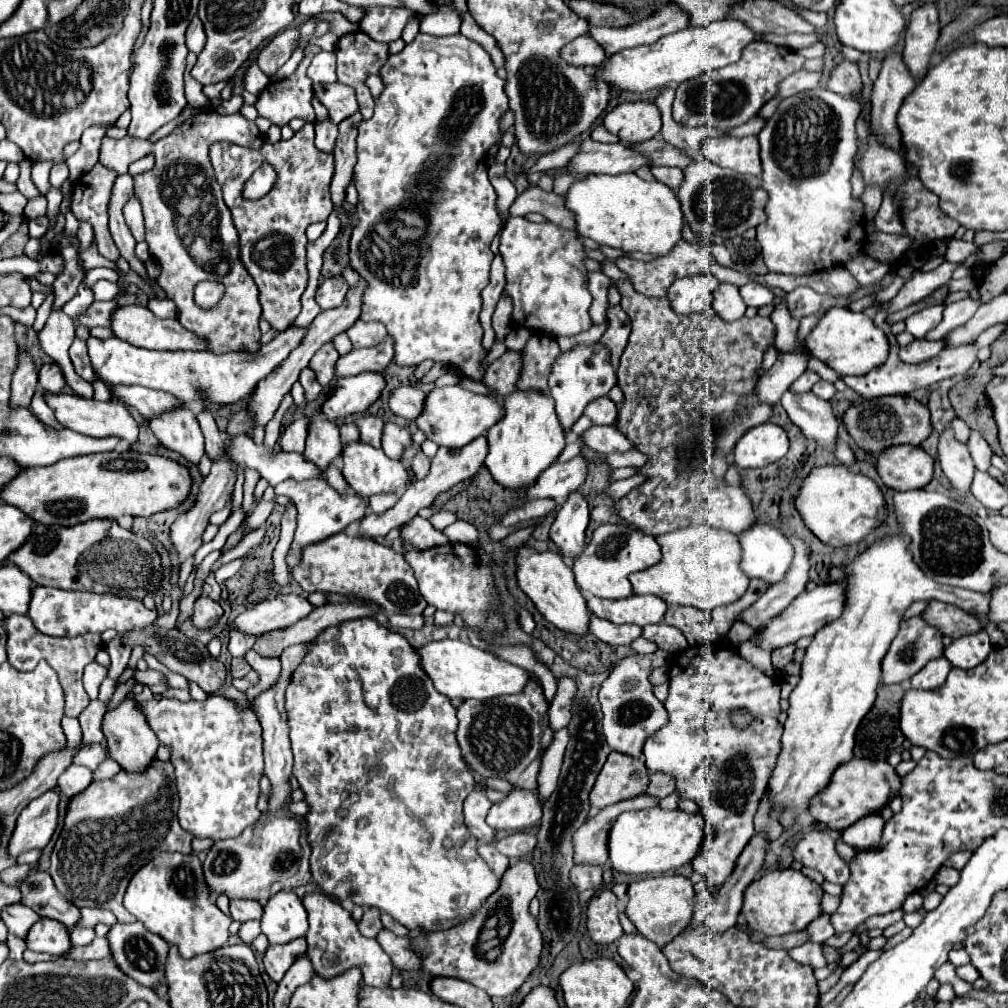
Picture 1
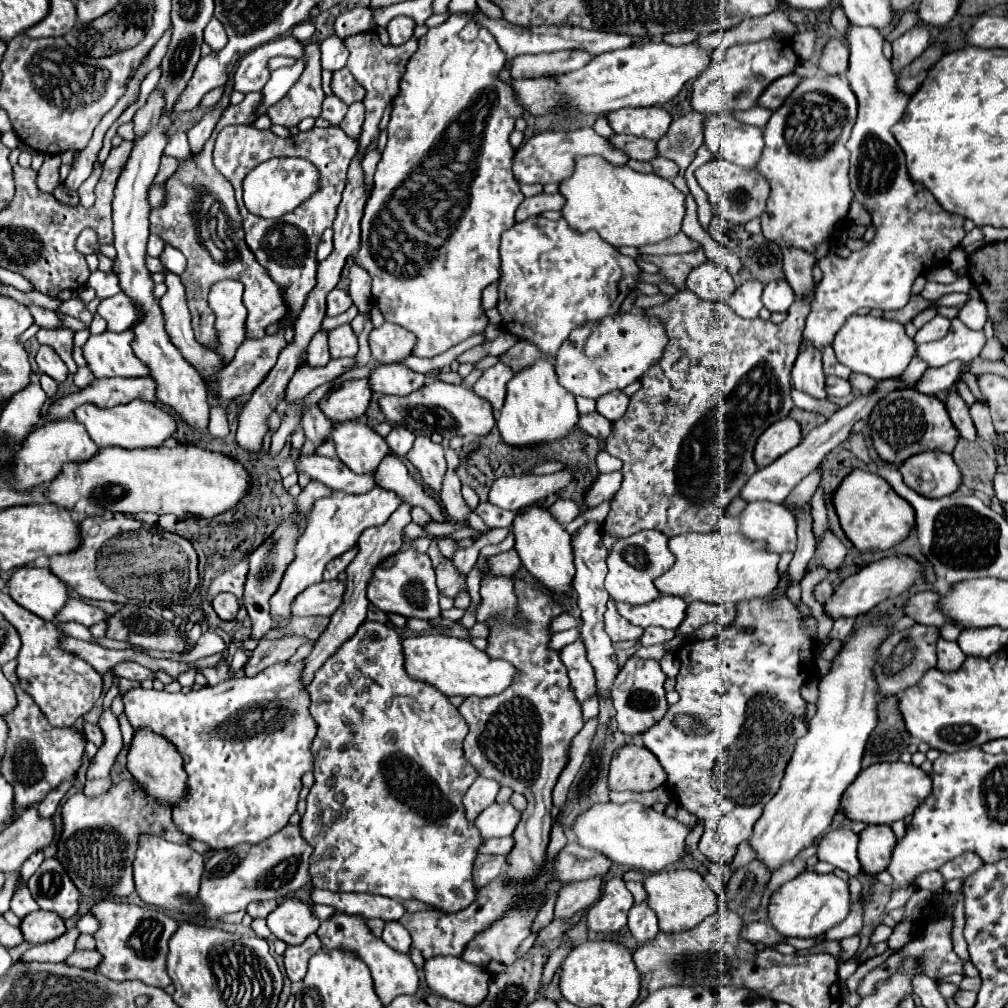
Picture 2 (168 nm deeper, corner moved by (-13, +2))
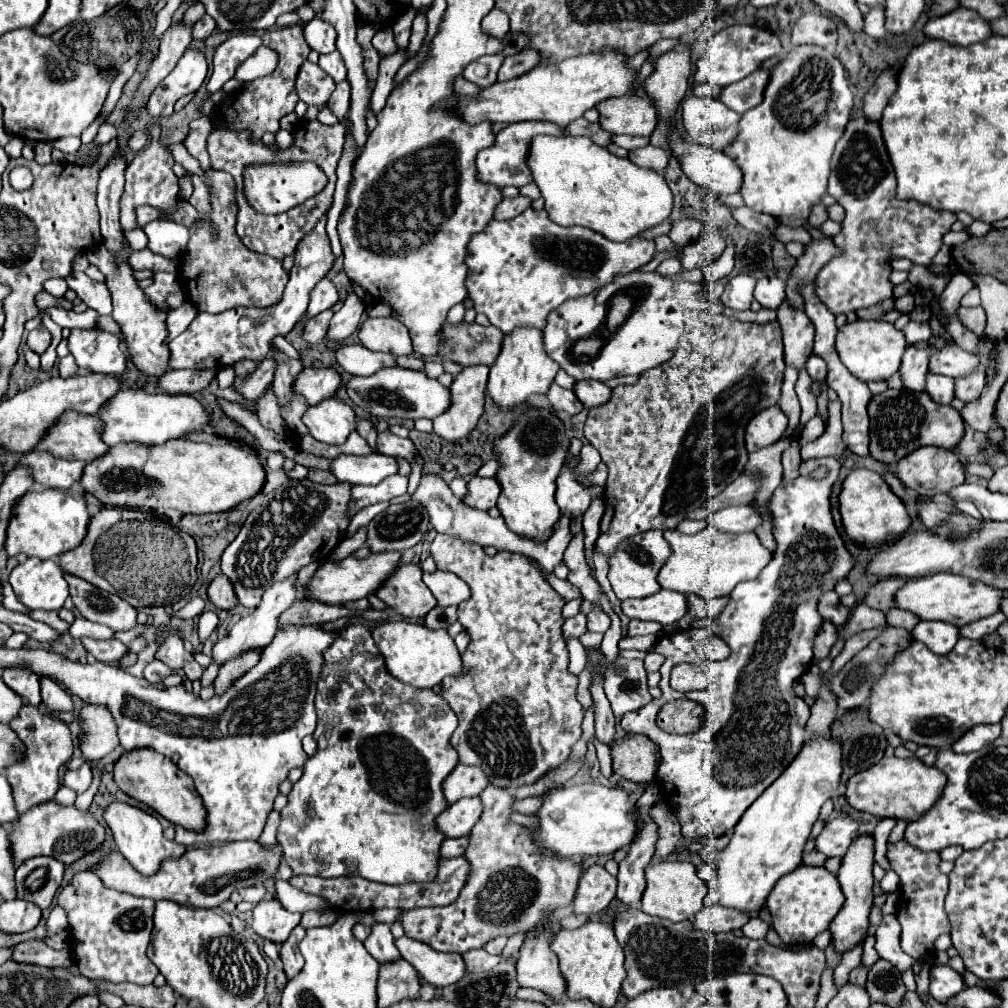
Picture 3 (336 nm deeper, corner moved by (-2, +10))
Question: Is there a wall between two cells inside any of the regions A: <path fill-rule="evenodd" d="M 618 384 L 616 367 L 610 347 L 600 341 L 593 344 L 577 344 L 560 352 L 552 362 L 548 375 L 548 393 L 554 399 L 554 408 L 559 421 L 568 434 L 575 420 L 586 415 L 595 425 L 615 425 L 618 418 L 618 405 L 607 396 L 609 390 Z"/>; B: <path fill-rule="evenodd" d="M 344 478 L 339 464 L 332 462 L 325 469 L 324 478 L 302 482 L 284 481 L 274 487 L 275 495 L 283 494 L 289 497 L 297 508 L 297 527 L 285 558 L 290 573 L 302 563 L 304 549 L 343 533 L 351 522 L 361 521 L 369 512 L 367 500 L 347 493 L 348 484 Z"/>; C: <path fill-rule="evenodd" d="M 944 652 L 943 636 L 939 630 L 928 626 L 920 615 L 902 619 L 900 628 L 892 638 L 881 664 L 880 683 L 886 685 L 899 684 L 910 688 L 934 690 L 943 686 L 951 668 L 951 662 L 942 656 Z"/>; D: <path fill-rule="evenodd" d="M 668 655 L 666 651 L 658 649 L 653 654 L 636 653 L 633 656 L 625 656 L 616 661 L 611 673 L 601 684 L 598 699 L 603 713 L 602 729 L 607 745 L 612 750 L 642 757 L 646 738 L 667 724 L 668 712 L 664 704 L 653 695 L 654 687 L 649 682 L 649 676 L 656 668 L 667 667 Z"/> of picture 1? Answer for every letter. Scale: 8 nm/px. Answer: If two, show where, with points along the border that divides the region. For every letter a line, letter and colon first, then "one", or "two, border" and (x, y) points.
A: two, border (606, 395), (600, 395), (593, 399), (584, 408), (584, 414)
B: two, border (324, 476), (334, 489), (340, 493), (346, 493)
C: two, border (941, 656), (932, 658), (908, 684)
D: one

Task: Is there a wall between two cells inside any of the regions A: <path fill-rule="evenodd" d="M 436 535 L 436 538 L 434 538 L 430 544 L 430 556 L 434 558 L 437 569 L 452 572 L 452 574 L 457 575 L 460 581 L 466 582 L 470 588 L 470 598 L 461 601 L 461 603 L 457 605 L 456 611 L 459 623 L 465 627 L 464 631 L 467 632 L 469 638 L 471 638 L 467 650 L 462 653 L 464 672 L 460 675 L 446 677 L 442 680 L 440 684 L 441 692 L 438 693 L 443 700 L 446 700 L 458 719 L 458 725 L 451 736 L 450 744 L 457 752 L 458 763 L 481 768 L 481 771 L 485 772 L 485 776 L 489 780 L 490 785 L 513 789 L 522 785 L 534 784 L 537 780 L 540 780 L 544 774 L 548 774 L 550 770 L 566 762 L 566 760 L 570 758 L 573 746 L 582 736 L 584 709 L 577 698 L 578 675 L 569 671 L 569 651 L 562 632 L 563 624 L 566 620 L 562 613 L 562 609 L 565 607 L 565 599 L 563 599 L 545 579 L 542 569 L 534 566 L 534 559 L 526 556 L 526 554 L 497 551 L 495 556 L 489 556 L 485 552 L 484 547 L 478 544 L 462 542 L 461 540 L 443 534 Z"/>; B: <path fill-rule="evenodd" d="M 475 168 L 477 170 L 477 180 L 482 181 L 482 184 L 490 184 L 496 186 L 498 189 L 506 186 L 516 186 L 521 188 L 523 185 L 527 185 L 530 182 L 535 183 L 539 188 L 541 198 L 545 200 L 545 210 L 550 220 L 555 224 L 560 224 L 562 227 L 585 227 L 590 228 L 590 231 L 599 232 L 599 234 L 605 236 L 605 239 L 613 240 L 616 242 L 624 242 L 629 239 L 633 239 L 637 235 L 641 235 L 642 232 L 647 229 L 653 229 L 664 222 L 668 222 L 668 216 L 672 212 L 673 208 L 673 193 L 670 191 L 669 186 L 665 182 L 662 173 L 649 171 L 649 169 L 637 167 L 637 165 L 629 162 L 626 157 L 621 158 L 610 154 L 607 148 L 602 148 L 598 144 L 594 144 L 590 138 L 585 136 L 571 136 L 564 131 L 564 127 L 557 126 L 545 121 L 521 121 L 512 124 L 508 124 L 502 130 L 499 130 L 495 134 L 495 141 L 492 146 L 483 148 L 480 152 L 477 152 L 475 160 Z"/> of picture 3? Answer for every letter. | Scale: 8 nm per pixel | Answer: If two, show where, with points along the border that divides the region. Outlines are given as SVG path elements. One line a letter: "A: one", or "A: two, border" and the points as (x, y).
A: one
B: two, border (566, 133), (560, 135), (538, 134), (530, 141), (528, 144), (527, 166), (533, 181)

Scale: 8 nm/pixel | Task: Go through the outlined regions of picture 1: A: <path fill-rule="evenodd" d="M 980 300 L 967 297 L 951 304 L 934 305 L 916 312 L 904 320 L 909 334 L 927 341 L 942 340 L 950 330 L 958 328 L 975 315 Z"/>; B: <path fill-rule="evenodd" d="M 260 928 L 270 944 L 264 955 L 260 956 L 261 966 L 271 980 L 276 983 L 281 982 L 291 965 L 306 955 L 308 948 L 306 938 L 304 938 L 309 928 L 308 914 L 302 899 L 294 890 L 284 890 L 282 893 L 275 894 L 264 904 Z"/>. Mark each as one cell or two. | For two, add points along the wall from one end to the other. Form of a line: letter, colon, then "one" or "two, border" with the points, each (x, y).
A: two, border (944, 306), (940, 321), (925, 335), (926, 338)
B: two, border (303, 937), (296, 937), (286, 943), (273, 943), (270, 945)

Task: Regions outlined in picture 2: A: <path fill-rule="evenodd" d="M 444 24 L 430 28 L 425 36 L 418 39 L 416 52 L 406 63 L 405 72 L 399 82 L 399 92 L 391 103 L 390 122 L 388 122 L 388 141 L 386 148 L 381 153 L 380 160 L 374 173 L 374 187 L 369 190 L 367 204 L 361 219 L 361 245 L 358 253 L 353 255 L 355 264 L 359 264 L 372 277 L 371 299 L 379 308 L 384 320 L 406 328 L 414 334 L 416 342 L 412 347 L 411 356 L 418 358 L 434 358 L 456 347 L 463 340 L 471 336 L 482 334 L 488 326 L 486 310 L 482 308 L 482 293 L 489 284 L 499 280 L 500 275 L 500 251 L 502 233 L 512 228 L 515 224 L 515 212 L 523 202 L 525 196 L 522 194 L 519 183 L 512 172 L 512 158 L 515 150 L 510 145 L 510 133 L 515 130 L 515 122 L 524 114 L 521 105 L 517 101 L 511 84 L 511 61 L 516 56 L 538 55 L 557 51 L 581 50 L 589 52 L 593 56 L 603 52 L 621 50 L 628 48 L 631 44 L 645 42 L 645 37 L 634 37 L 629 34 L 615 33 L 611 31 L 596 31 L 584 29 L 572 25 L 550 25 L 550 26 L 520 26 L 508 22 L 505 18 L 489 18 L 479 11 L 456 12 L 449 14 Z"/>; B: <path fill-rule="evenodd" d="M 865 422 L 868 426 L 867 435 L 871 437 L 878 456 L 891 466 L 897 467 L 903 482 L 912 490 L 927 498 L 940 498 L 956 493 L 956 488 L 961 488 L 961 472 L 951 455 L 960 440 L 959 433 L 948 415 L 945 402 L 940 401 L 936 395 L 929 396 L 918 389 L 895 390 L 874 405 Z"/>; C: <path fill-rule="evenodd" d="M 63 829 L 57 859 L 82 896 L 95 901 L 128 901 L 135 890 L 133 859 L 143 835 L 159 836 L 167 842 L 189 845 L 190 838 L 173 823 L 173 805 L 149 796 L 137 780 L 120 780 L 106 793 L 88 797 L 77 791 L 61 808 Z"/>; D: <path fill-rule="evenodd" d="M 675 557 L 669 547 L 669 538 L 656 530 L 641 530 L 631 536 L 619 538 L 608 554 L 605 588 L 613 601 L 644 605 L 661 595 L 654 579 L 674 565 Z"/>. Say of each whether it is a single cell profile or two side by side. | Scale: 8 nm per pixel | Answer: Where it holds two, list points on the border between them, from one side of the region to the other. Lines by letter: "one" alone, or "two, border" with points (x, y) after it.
A: two, border (471, 13), (470, 15), (488, 30), (503, 51), (506, 60), (498, 75), (510, 83)
B: two, border (950, 453), (938, 450), (920, 451), (910, 455), (896, 466)
C: one
D: one

